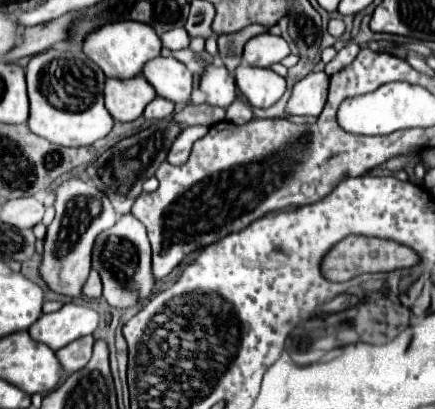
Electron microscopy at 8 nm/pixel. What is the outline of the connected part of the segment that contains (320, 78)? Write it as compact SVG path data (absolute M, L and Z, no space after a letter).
M323 71L309 73L299 83L295 83L285 113L317 117L327 101L327 87L329 87L329 77Z

